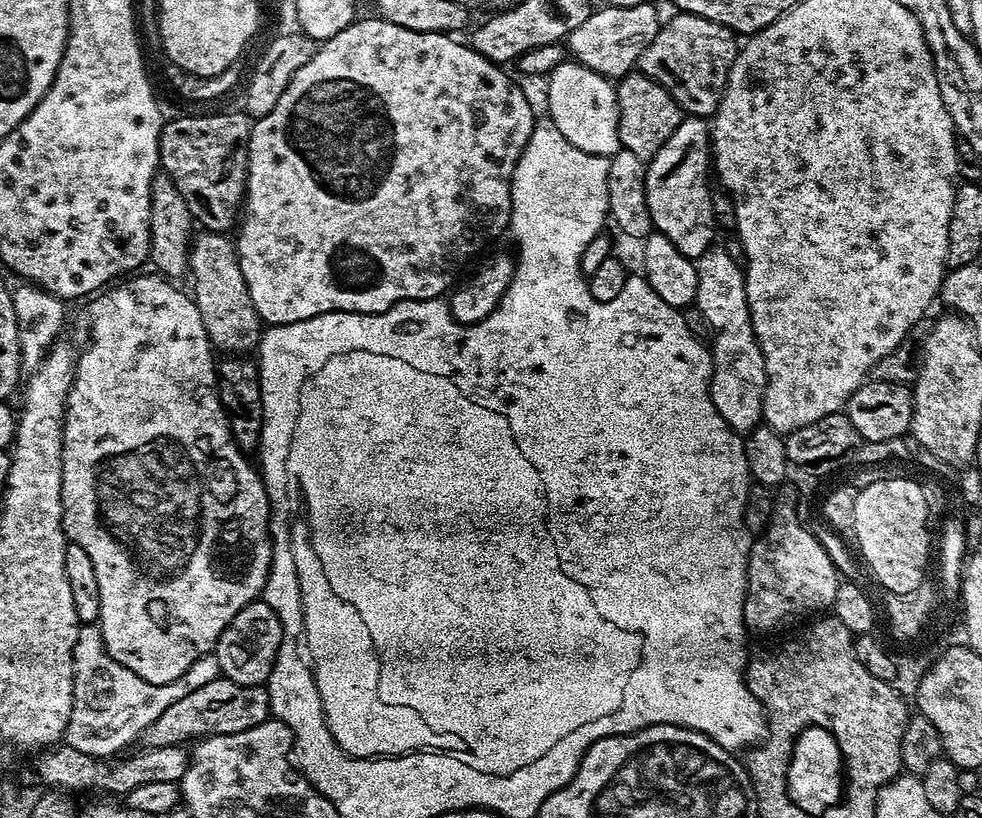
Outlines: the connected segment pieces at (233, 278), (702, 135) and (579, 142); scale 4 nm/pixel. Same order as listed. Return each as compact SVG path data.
M201 231L188 251L188 269L196 279L190 292L202 314L202 326L206 326L213 349L220 354L251 353L251 348L253 351L260 343L262 321L258 310L254 310L254 302L250 302L250 290L246 290L246 278L242 278L235 243L223 232Z
M685 115L681 119L678 130L662 142L662 150L654 154L652 160L647 161L645 170L645 196L646 206L649 208L649 216L652 219L652 227L655 231L665 235L672 245L684 256L692 261L697 261L708 248L713 247L712 240L718 233L716 215L712 209L713 189L708 188L708 176L710 180L710 124L703 116Z
M573 60L559 63L549 75L548 112L551 125L566 140L592 155L613 157L620 151L620 111L615 85L607 77Z

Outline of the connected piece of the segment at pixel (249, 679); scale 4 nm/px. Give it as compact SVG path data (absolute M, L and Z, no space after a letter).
M263 598L242 606L242 610L234 614L230 626L226 626L226 630L222 630L222 634L216 639L214 655L218 660L221 677L242 686L267 685L268 675L274 666L274 658L278 658L278 646L283 637L278 614L270 610L270 606L266 606Z

